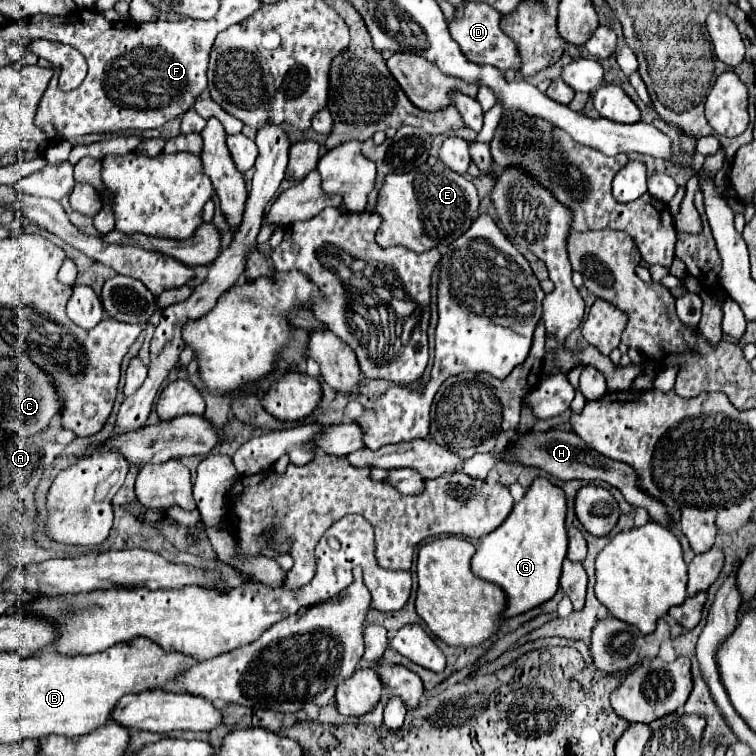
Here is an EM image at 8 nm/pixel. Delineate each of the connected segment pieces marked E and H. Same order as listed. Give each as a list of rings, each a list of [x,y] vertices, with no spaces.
[[[437,161],[433,167],[423,163],[409,173],[389,175],[385,177],[377,201],[377,213],[383,217],[377,231],[377,243],[383,249],[401,245],[415,253],[449,245],[471,227],[473,219],[477,217],[477,207],[479,197],[475,185],[463,175],[445,167],[441,161]]]
[[[551,429],[551,431],[545,431],[545,433],[537,433],[537,431],[529,431],[525,435],[519,435],[515,437],[515,443],[519,445],[519,451],[515,455],[509,453],[509,459],[517,459],[519,463],[525,463],[525,465],[533,465],[533,467],[539,467],[543,471],[547,471],[549,475],[561,479],[561,481],[569,481],[569,479],[587,479],[587,481],[605,481],[613,487],[617,487],[623,497],[627,499],[627,503],[631,503],[633,507],[643,507],[649,511],[651,519],[665,525],[667,529],[671,529],[675,533],[675,537],[681,541],[681,547],[683,547],[683,553],[685,553],[685,559],[689,561],[693,557],[693,551],[691,551],[691,545],[687,541],[687,537],[681,533],[681,529],[677,527],[677,523],[673,521],[673,517],[667,513],[667,507],[657,501],[655,497],[649,497],[637,483],[637,471],[633,467],[629,467],[627,463],[621,463],[621,461],[613,461],[609,457],[603,457],[601,453],[597,453],[595,449],[591,449],[585,441],[581,441],[575,433],[567,433],[567,431],[559,431],[559,429]]]

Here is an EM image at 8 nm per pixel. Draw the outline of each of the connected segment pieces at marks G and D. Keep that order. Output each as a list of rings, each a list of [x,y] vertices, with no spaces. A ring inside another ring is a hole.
[[[537,477],[527,489],[525,497],[515,503],[507,519],[479,541],[471,569],[481,579],[499,585],[507,593],[505,617],[525,613],[549,601],[557,593],[561,563],[567,557],[565,517],[565,493],[549,479]]]
[[[467,3],[465,7],[459,7],[455,19],[449,21],[449,31],[453,39],[459,43],[461,51],[465,51],[465,55],[475,63],[487,63],[503,71],[519,69],[521,59],[515,49],[515,43],[501,31],[499,21],[501,21],[501,15],[487,3]]]

